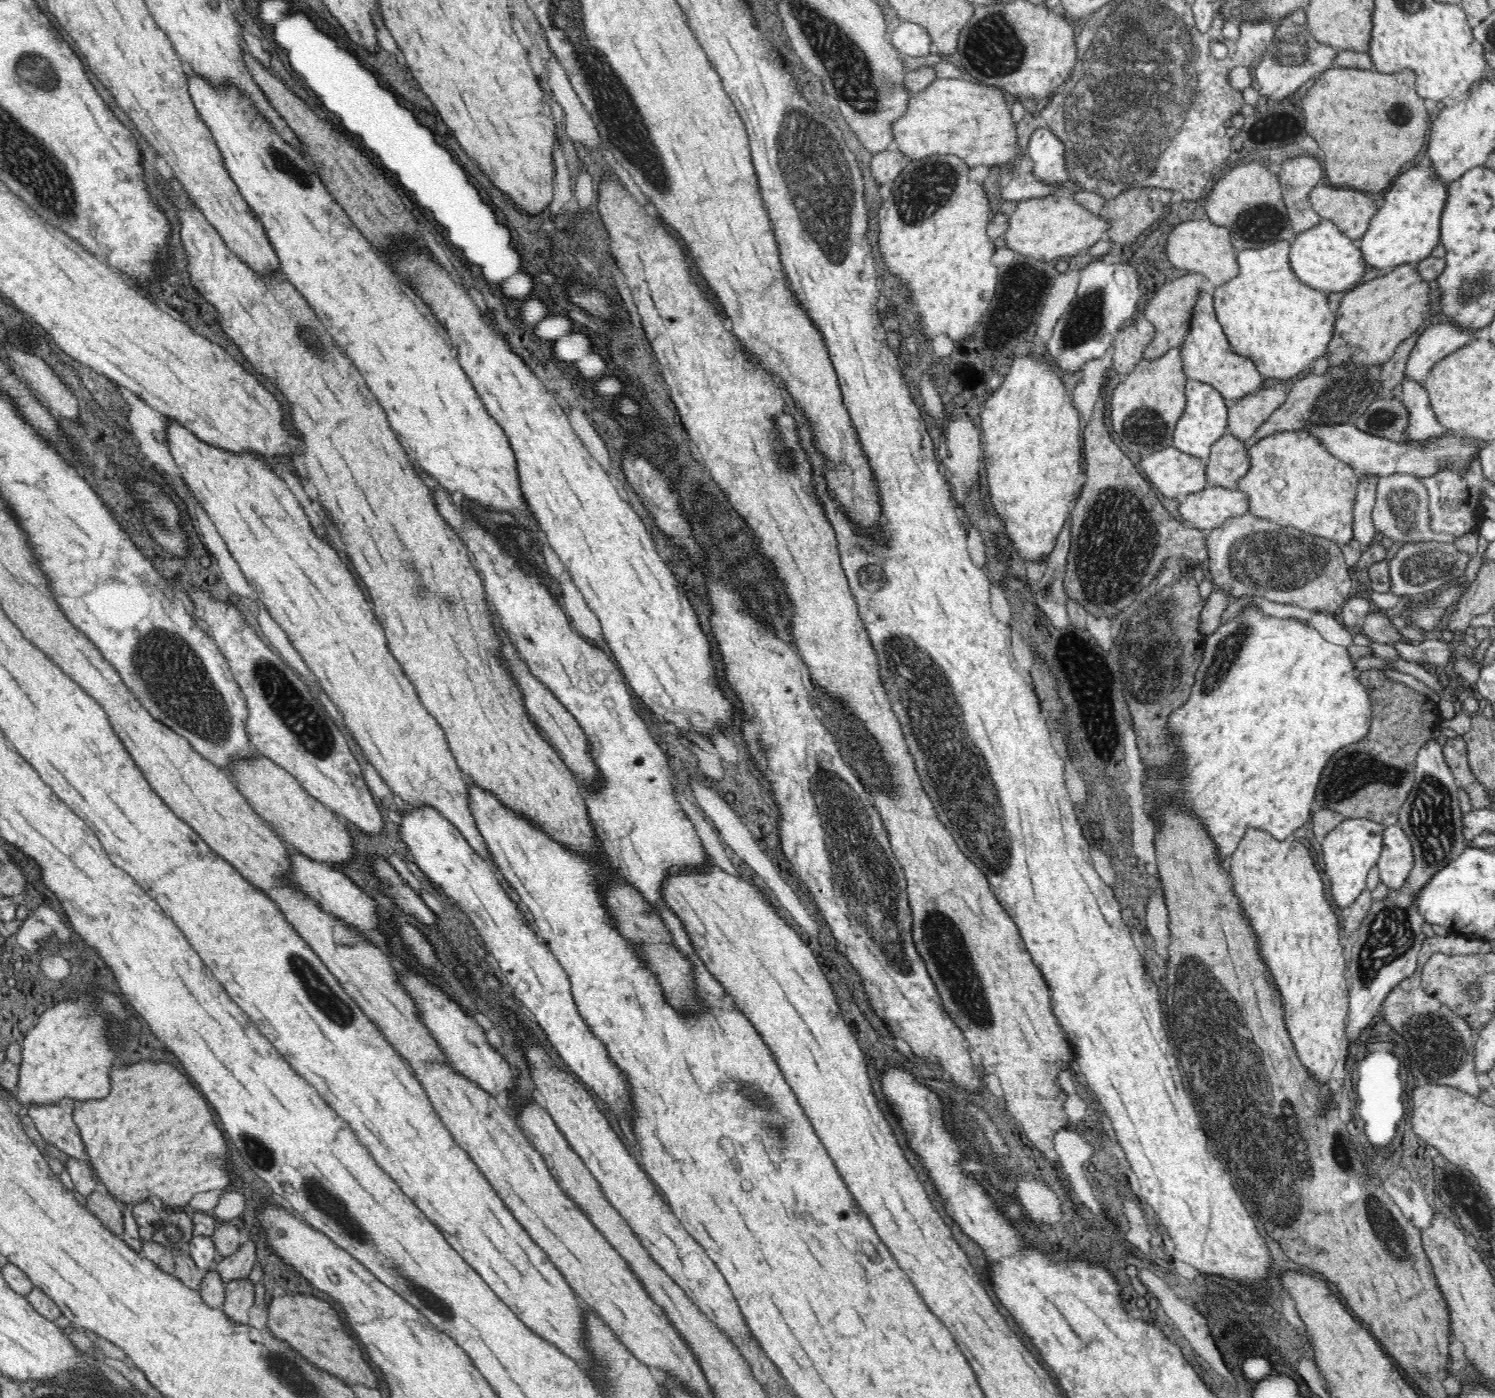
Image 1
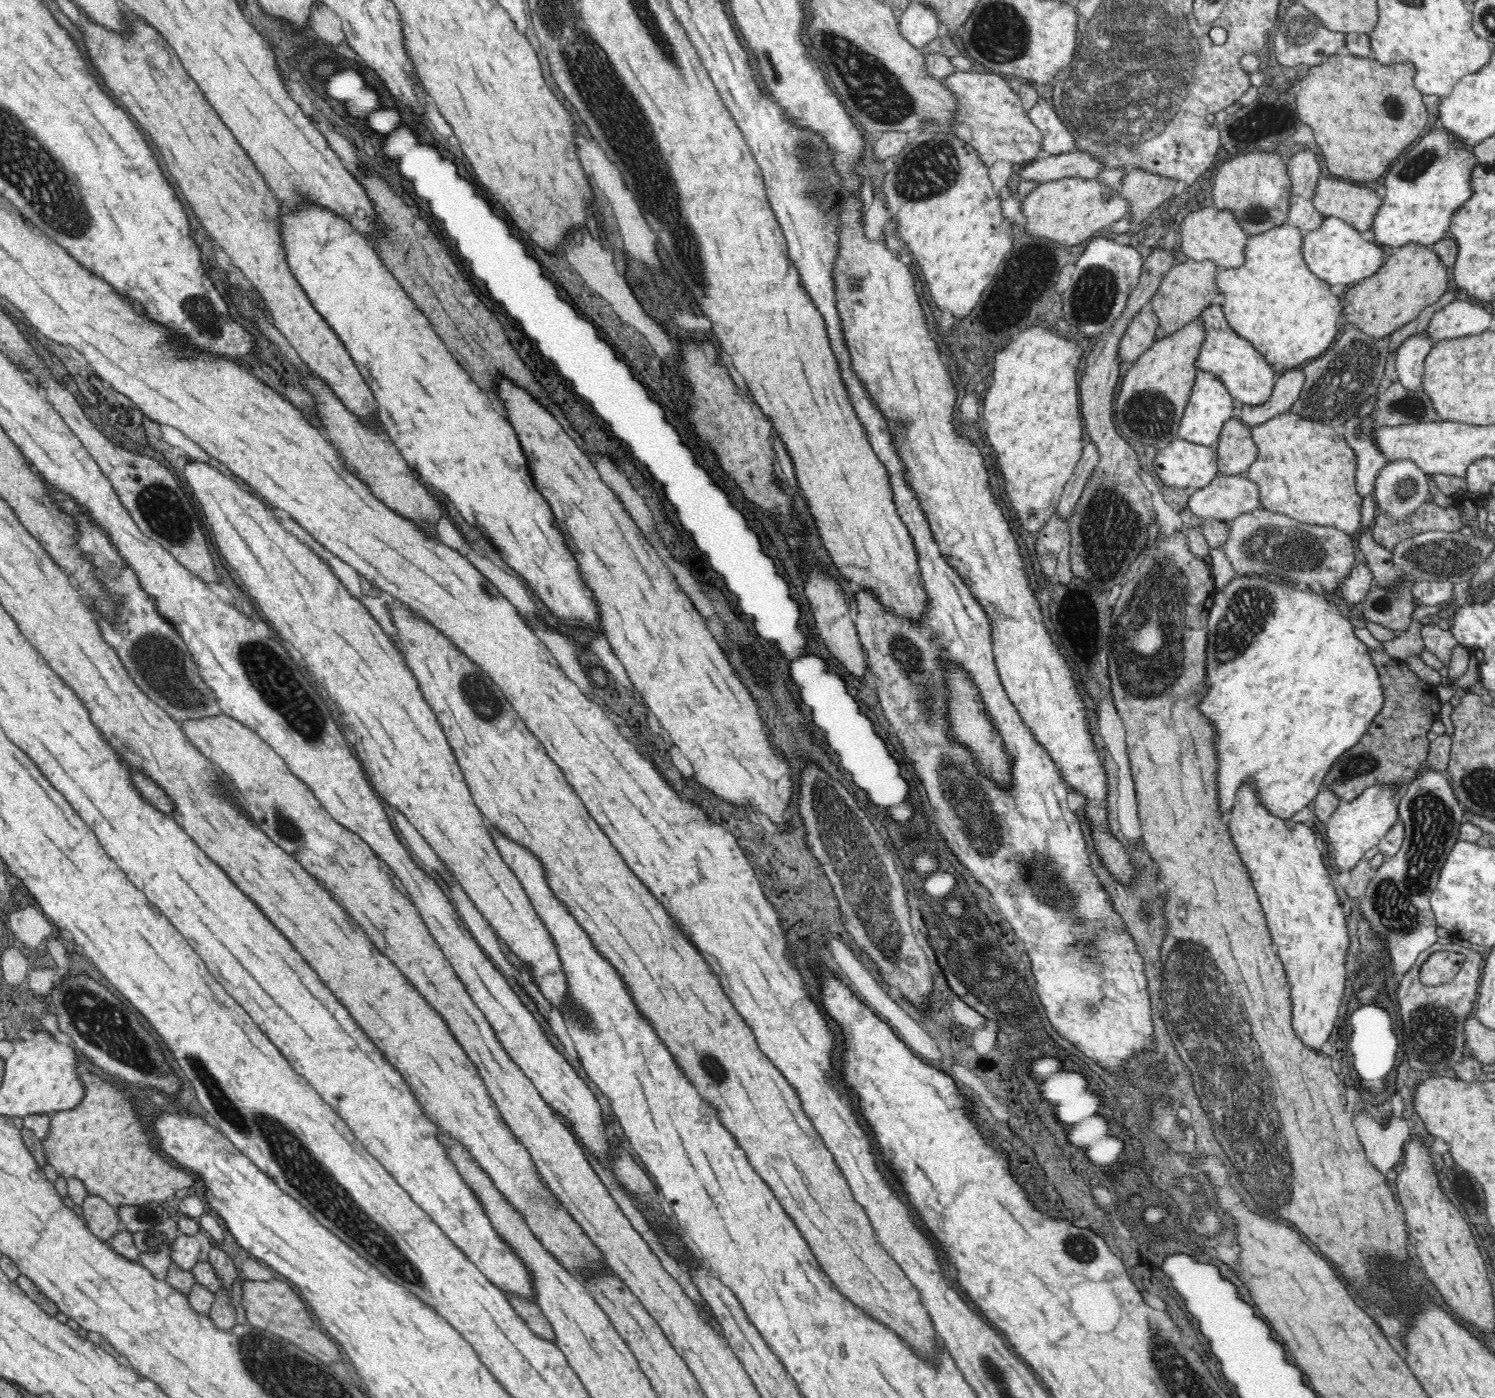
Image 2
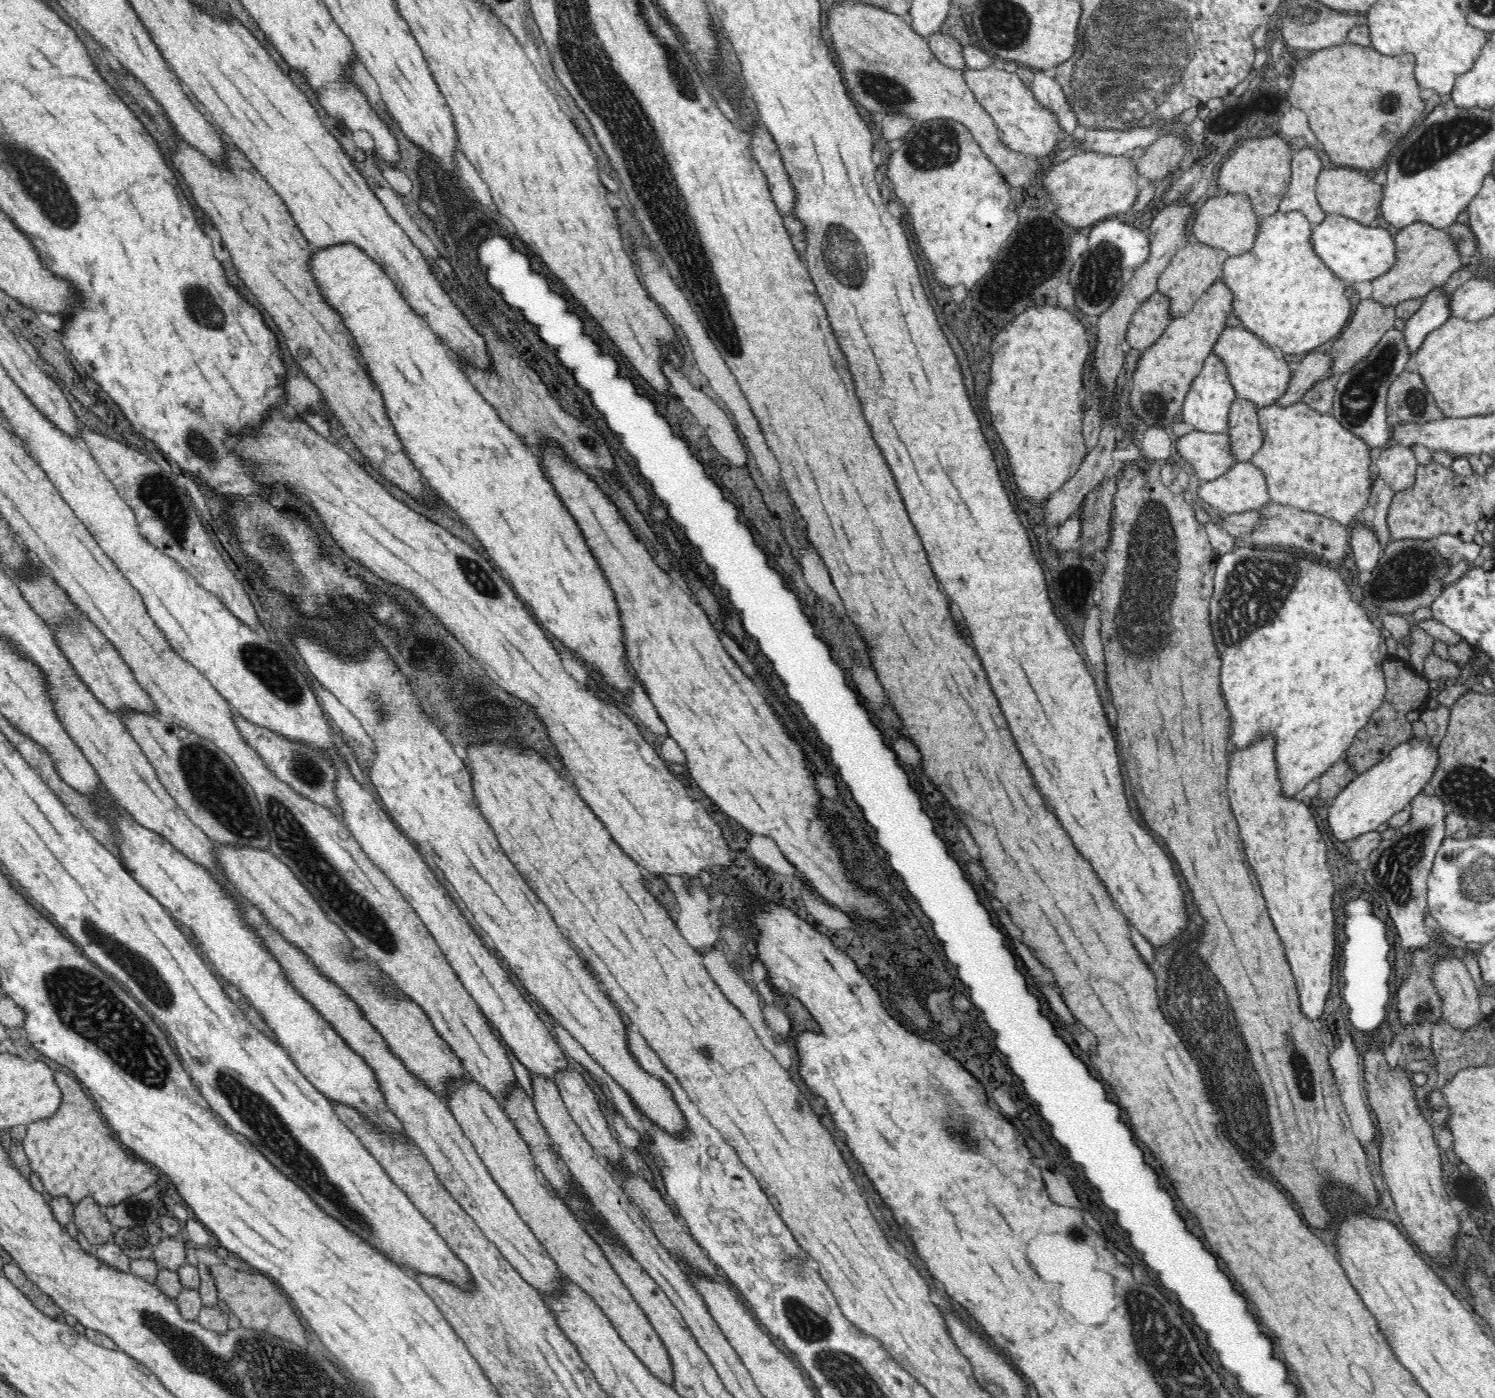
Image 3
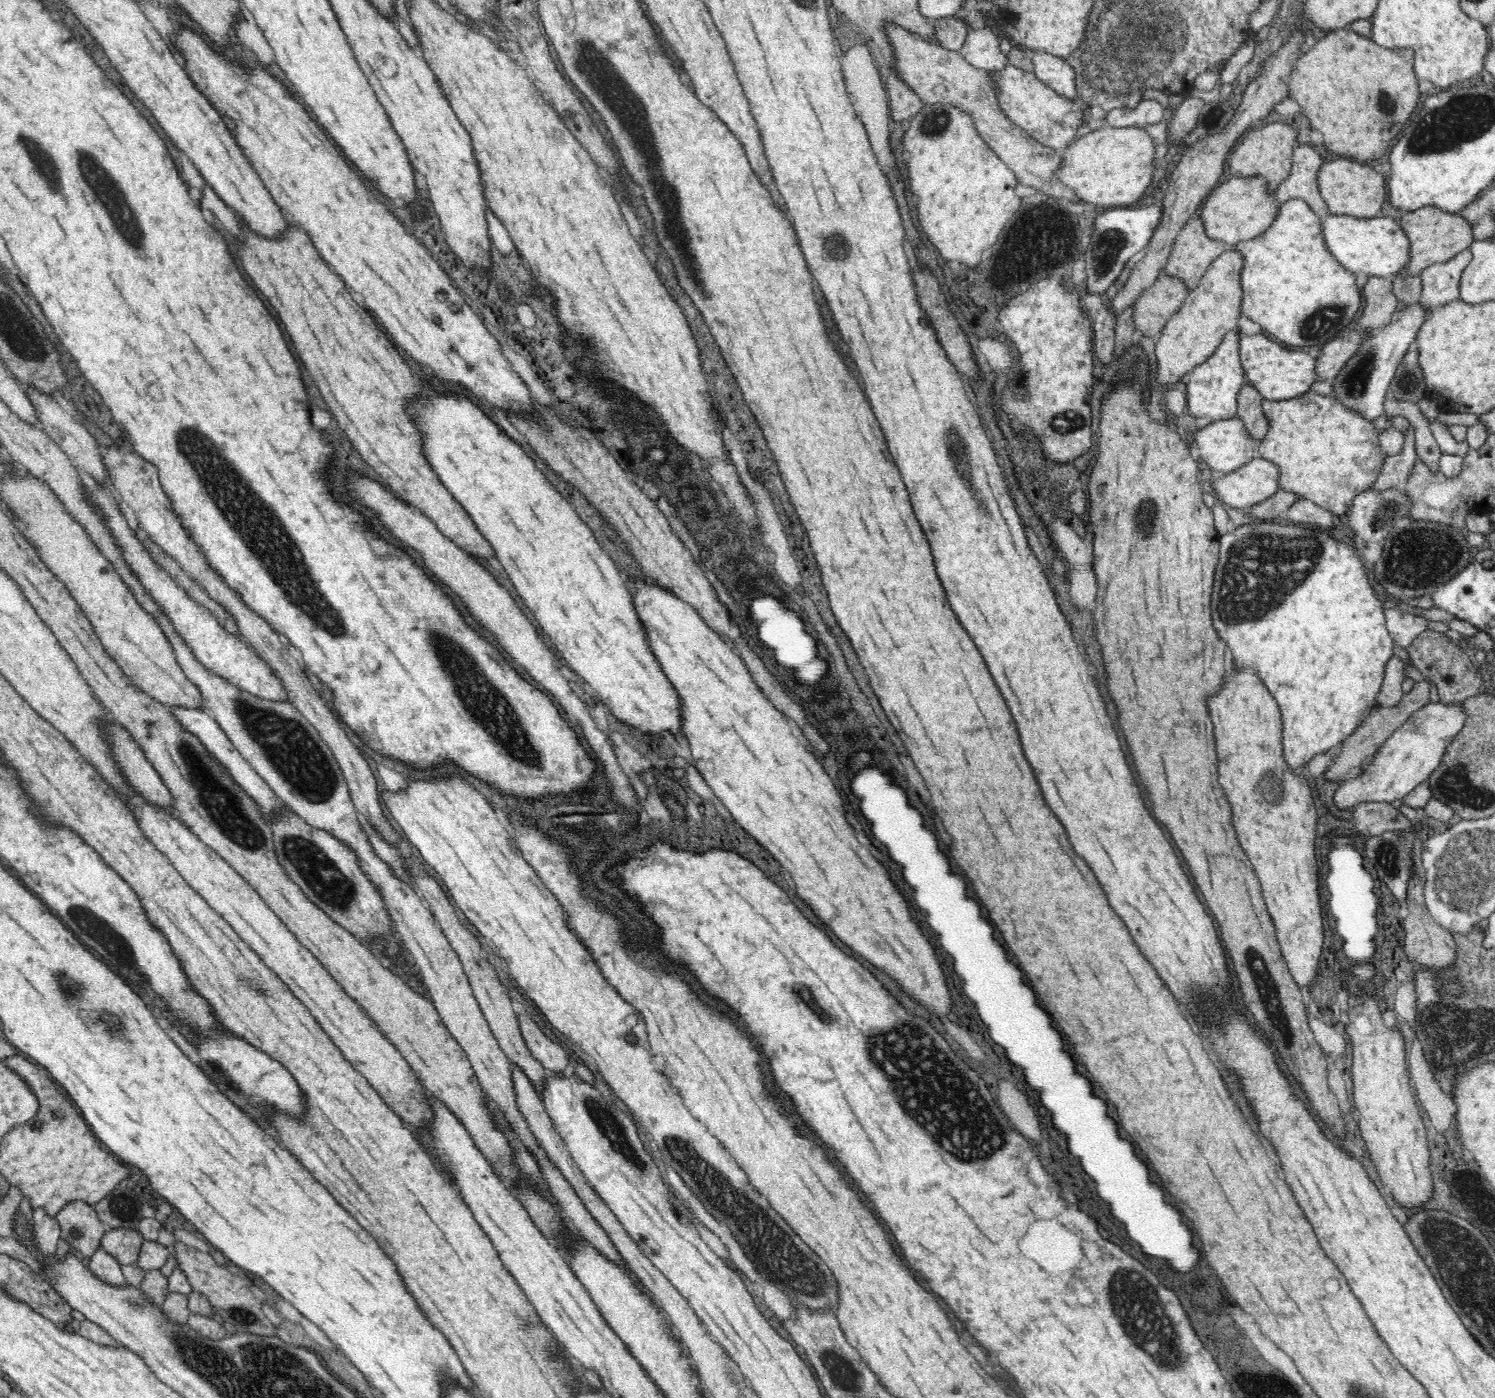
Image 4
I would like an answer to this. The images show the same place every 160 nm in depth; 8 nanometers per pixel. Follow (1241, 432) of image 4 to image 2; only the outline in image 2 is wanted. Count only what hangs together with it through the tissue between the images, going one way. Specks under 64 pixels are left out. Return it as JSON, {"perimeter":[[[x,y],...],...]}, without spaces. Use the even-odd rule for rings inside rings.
{"perimeter":[[[1180,438],[1159,449],[1153,459],[1154,470],[1165,486],[1187,489],[1204,488],[1218,474],[1216,445],[1204,446],[1196,442],[1188,442]]]}

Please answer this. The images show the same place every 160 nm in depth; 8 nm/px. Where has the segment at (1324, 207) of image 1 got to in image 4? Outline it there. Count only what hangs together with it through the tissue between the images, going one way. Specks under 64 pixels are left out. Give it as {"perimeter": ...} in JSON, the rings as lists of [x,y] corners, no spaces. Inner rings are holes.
{"perimeter":[[[1339,158],[1322,164],[1317,182],[1320,194],[1332,215],[1348,215],[1356,218],[1379,216],[1388,190],[1384,176],[1375,172],[1367,162],[1350,158]]]}

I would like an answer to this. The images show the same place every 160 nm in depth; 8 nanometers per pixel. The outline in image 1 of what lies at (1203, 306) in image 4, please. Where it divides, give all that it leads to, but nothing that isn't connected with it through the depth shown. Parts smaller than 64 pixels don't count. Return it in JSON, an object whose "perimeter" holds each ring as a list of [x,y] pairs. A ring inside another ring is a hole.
{"perimeter":[[[1182,346],[1166,350],[1160,358],[1142,358],[1114,388],[1112,398],[1110,398],[1110,424],[1112,424],[1112,432],[1116,434],[1120,446],[1126,446],[1128,450],[1134,450],[1141,456],[1160,452],[1168,446],[1173,446],[1173,434],[1186,403],[1187,378],[1183,371],[1180,349]]]}

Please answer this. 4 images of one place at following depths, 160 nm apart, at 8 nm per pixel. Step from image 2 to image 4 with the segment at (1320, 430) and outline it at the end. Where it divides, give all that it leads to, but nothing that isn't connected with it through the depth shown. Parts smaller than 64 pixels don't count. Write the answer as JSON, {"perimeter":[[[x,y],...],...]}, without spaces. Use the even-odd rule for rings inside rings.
{"perimeter":[[[1311,390],[1300,398],[1282,401],[1264,399],[1261,405],[1268,419],[1269,429],[1259,441],[1258,456],[1279,467],[1279,488],[1297,494],[1300,499],[1316,503],[1320,508],[1331,512],[1336,519],[1348,514],[1354,498],[1377,481],[1387,458],[1373,422],[1368,422],[1358,410],[1348,410],[1334,396],[1320,396]]]}

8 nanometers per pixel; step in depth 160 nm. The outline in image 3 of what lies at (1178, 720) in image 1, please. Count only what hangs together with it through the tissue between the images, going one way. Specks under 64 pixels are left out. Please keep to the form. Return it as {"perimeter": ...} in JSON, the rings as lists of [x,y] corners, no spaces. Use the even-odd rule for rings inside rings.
{"perimeter":[[[1270,546],[1268,550],[1260,548],[1238,548],[1236,552],[1226,552],[1219,556],[1216,564],[1216,576],[1214,576],[1214,596],[1209,605],[1209,620],[1213,639],[1222,659],[1220,671],[1221,693],[1227,709],[1231,712],[1231,741],[1236,746],[1248,746],[1252,739],[1260,739],[1260,734],[1272,735],[1275,738],[1275,761],[1279,774],[1281,790],[1287,798],[1294,798],[1300,790],[1308,786],[1308,782],[1316,776],[1322,776],[1332,764],[1340,761],[1346,755],[1352,740],[1362,728],[1368,725],[1370,716],[1384,700],[1386,690],[1385,678],[1382,672],[1384,656],[1386,656],[1386,641],[1382,638],[1382,632],[1368,620],[1366,612],[1352,600],[1352,594],[1342,580],[1340,572],[1334,568],[1324,566],[1324,562],[1314,562],[1310,558],[1300,560],[1294,558],[1289,548],[1274,550]]]}

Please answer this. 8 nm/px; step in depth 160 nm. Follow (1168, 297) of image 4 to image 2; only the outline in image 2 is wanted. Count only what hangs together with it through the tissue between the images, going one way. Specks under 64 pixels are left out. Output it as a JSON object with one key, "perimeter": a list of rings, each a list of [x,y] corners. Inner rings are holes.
{"perimeter":[[[1145,307],[1129,322],[1123,332],[1118,349],[1120,362],[1132,364],[1155,341],[1159,318],[1149,307]]]}

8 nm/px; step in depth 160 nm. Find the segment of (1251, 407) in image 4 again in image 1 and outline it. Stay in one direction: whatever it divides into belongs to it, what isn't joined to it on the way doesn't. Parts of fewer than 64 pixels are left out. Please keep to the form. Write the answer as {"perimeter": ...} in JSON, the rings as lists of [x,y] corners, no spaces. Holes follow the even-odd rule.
{"perimeter":[[[1226,432],[1211,446],[1207,460],[1207,484],[1209,486],[1237,488],[1237,482],[1250,468],[1248,448],[1244,441]]]}

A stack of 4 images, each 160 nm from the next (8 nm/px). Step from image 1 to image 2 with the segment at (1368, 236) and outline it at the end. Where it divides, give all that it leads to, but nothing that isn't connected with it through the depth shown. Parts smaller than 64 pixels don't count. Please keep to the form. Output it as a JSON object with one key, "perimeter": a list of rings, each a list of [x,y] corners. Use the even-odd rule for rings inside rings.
{"perimeter":[[[1434,130],[1414,148],[1408,148],[1383,176],[1386,194],[1371,226],[1374,242],[1400,248],[1408,242],[1430,247],[1442,240],[1455,210],[1472,198],[1472,170],[1476,164],[1476,156],[1456,150],[1444,130]]]}

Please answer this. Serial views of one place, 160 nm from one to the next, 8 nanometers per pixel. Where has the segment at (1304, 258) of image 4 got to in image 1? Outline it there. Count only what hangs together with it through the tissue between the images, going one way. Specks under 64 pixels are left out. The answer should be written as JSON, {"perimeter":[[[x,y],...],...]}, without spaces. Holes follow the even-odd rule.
{"perimeter":[[[1280,240],[1257,250],[1237,251],[1238,274],[1211,289],[1216,316],[1233,350],[1252,359],[1259,373],[1274,382],[1296,376],[1320,358],[1332,340],[1335,323],[1326,293],[1300,282],[1292,270],[1291,248],[1290,240]]]}

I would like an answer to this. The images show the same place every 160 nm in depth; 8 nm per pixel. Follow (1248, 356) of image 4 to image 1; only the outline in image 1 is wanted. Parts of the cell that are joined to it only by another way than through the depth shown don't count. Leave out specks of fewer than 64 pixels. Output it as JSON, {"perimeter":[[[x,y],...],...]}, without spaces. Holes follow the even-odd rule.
{"perimeter":[[[1206,288],[1199,294],[1196,301],[1188,336],[1181,344],[1180,356],[1183,359],[1183,371],[1187,380],[1196,379],[1198,382],[1206,382],[1220,391],[1220,395],[1231,403],[1242,400],[1248,392],[1254,392],[1262,388],[1262,375],[1256,368],[1252,359],[1246,358],[1236,351],[1228,342],[1227,335],[1224,334],[1223,327],[1219,323],[1213,305],[1213,295],[1211,288]]]}

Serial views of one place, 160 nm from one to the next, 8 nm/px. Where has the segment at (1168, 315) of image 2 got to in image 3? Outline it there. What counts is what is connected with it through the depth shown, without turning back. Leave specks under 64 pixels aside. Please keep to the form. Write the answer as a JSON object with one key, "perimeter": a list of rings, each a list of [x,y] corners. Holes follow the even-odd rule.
{"perimeter":[[[1190,239],[1190,242],[1182,244],[1182,249],[1176,252],[1169,265],[1162,271],[1157,282],[1157,291],[1166,294],[1170,298],[1171,318],[1188,314],[1194,306],[1196,299],[1221,276],[1224,262],[1228,259],[1226,251],[1216,249]]]}

